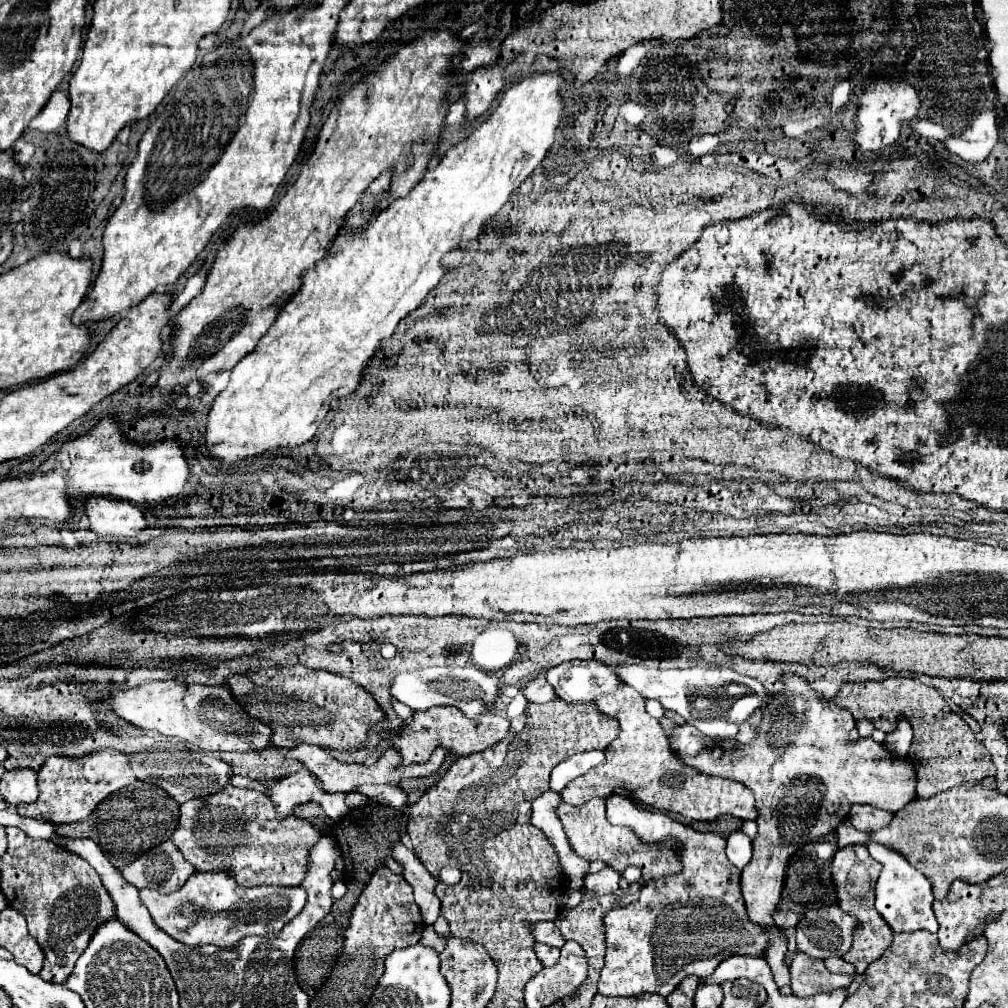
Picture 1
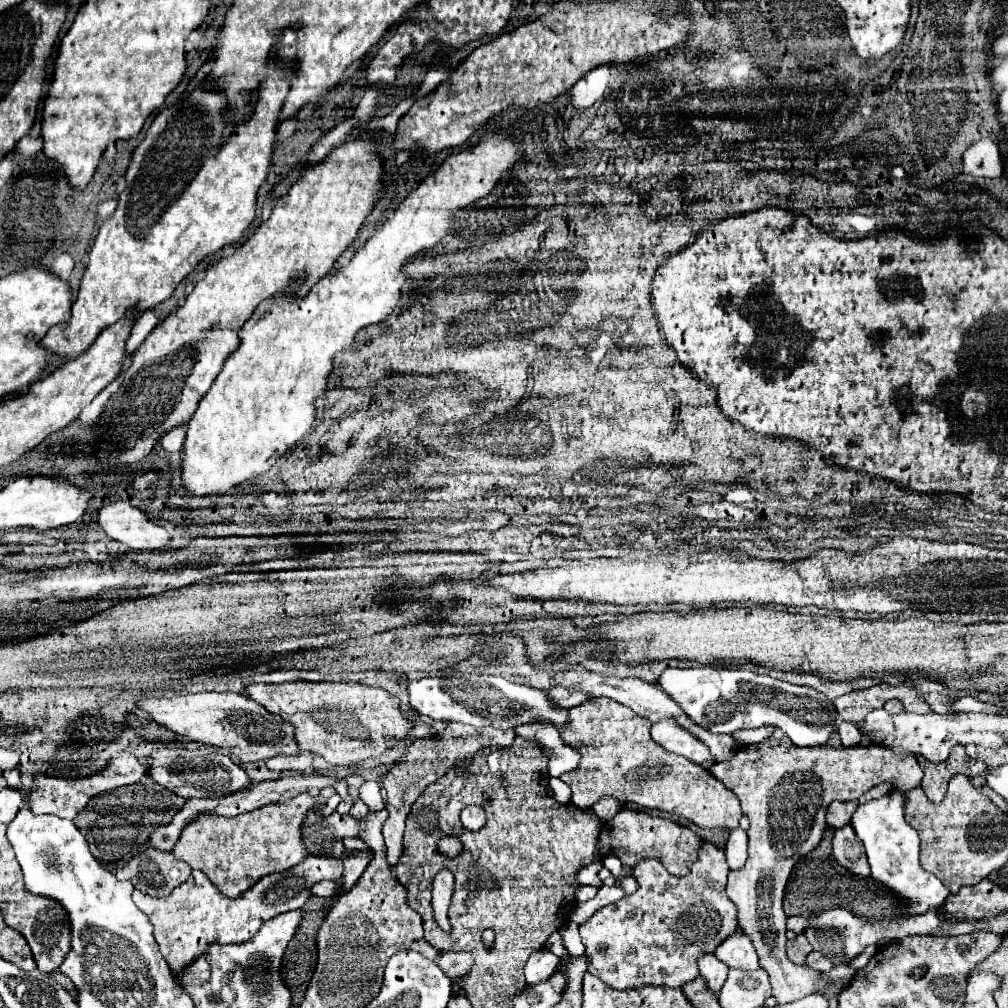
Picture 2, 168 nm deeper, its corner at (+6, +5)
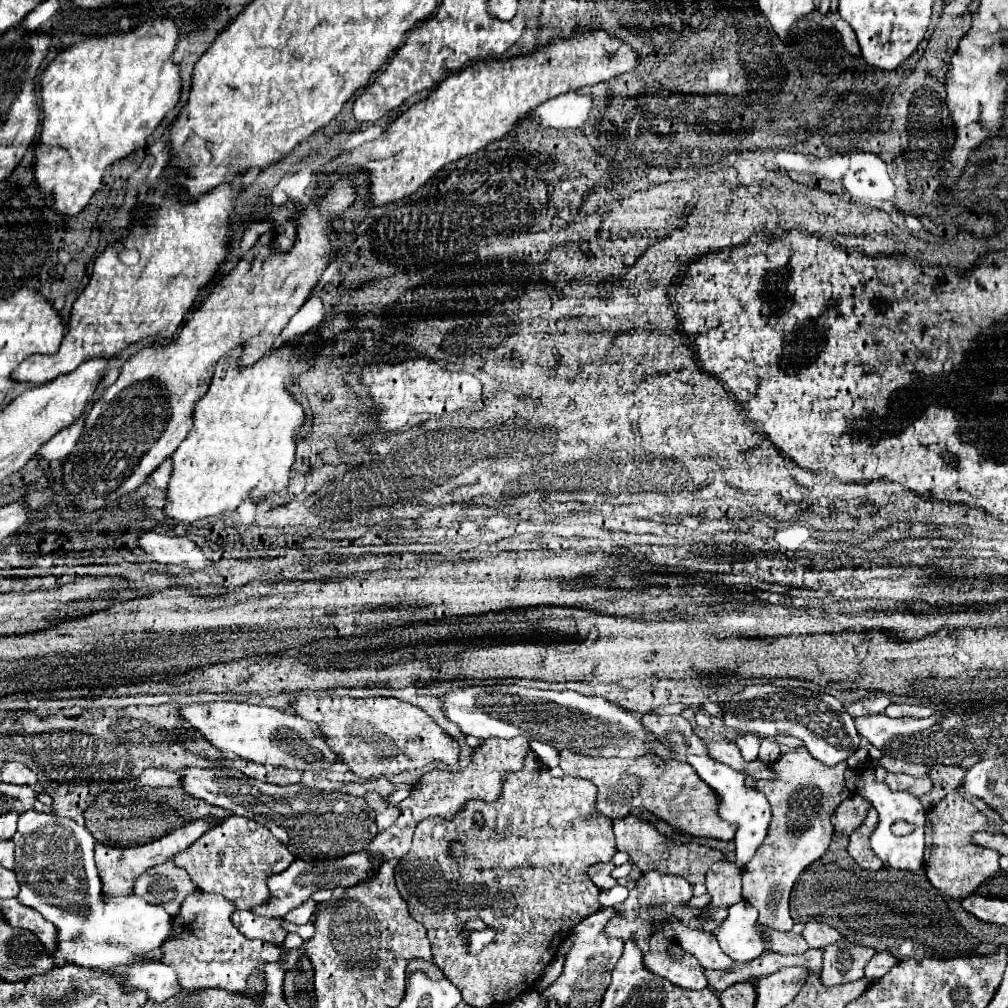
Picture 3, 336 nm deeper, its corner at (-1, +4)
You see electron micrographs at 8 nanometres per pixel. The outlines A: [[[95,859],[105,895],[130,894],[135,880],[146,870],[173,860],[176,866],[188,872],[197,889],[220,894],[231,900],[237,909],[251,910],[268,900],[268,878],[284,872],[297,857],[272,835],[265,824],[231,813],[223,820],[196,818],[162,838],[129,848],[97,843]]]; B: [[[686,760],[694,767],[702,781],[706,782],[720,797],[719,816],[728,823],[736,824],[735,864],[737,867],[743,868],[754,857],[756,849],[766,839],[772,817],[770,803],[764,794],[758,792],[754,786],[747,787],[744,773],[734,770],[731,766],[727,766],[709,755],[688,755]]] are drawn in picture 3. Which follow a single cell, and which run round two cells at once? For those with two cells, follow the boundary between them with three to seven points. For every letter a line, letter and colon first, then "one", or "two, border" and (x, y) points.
A: two, border (222, 820), (204, 831), (173, 859)
B: one

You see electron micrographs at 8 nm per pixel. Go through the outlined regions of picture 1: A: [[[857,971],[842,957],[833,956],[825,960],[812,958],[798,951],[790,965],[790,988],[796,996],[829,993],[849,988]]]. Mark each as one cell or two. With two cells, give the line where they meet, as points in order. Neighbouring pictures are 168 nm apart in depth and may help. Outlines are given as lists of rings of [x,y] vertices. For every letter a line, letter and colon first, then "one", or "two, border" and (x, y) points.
A: two, border (824, 960), (824, 965), (831, 972), (846, 973), (853, 977)

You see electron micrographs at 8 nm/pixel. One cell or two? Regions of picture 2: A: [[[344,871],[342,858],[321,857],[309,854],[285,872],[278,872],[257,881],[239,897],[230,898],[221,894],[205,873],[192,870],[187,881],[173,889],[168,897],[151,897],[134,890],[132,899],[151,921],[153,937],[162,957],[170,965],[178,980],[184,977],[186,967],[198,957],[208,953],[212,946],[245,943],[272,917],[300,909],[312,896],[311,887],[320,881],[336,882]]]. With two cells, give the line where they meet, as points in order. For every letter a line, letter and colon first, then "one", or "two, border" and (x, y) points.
A: one

